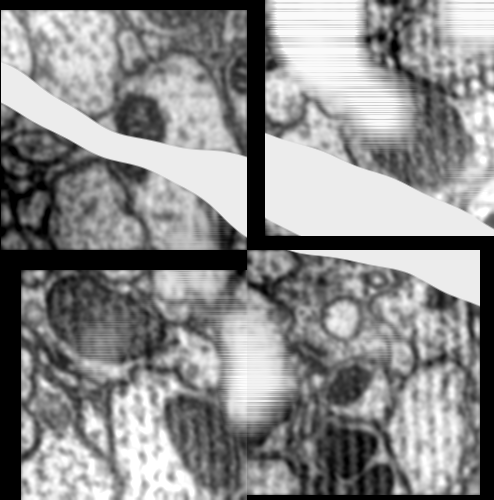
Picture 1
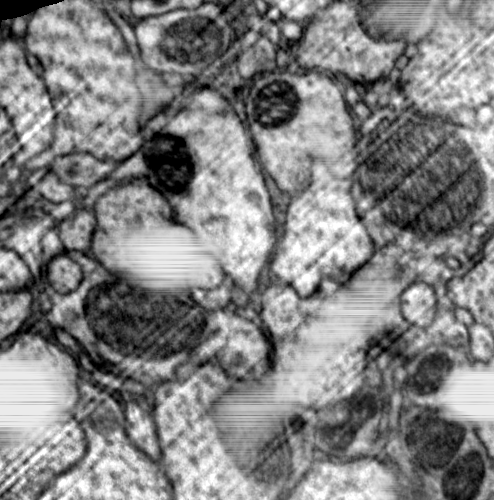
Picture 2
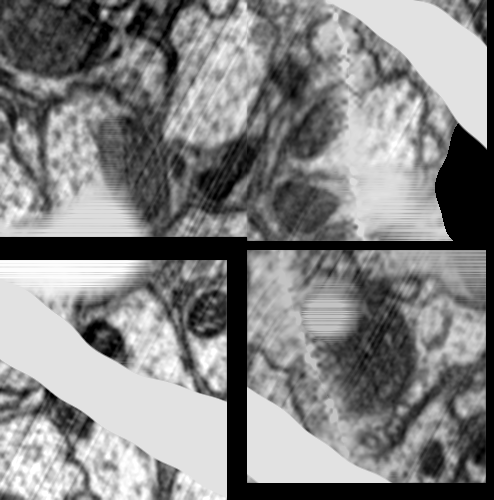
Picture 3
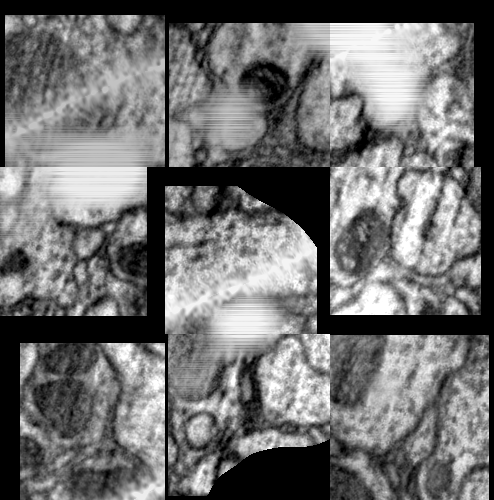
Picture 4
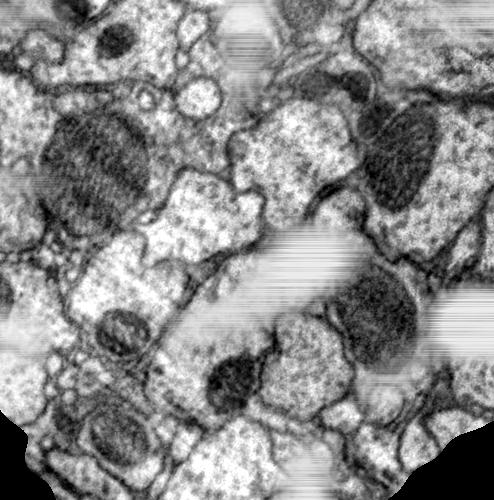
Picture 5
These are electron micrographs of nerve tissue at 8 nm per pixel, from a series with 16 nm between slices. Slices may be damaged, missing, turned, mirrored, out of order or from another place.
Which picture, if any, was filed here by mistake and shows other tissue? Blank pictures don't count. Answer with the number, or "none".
none

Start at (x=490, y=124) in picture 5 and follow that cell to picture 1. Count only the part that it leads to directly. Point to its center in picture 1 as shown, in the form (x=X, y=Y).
(x=179, y=455)

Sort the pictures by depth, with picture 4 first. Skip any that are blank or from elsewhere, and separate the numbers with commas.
4, 3, 2, 1, 5

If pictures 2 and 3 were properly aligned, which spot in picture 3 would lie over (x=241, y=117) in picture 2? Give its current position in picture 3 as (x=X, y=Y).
(x=176, y=322)

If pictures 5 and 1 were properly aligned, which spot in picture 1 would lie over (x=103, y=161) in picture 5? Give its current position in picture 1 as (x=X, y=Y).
(x=413, y=145)

